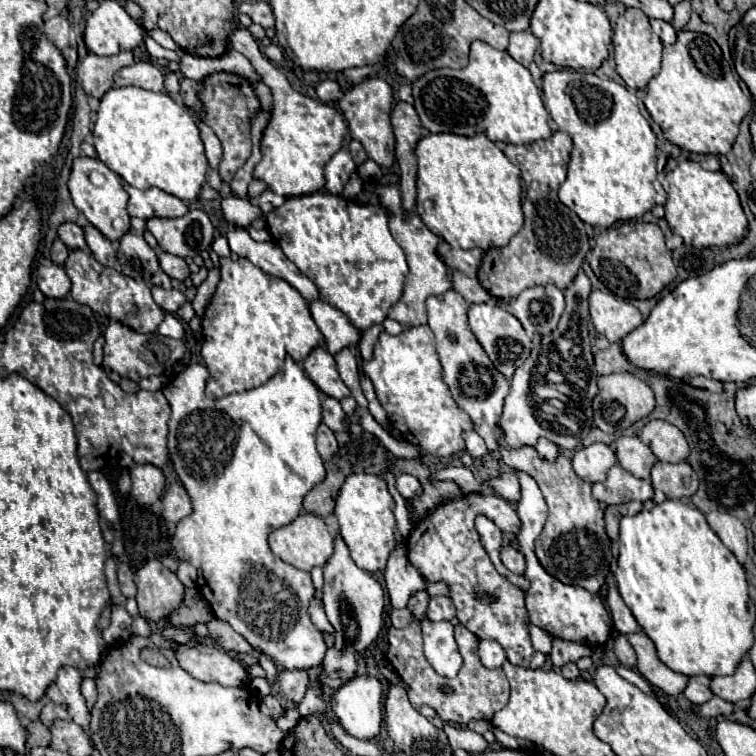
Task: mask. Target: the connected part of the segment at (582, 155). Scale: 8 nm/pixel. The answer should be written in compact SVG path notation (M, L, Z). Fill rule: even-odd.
M556 70L542 76L542 98L552 120L574 142L568 176L558 196L582 222L608 228L620 220L640 218L652 206L666 203L667 194L656 181L656 167L665 166L672 157L672 144L656 135L638 110L638 98L632 92L592 72Z

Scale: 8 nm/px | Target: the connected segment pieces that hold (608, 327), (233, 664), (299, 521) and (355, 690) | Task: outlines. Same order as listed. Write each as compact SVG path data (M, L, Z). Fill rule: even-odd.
M600 290L590 294L590 316L596 332L604 334L610 342L620 342L628 332L644 322L640 310L629 300Z
M172 646L176 652L178 664L196 680L202 682L218 682L224 686L240 686L248 684L246 672L240 662L232 660L230 654L218 650L214 646Z
M300 512L298 518L294 522L290 522L288 526L276 528L270 536L268 536L268 544L270 550L274 552L274 556L278 556L282 562L298 568L298 570L312 570L316 566L324 566L328 556L334 550L334 536L330 534L328 526L324 524L324 520L320 516L308 514L308 512Z
M356 672L348 682L344 682L334 694L332 694L332 702L330 708L334 712L334 716L338 718L340 724L346 726L346 730L360 738L360 740L372 740L378 736L380 732L380 724L382 724L382 682L376 676L370 676L368 672Z

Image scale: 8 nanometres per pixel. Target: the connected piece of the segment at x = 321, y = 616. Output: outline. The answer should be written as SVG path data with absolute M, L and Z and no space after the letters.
M312 600L312 602L308 604L308 616L310 616L312 624L314 624L322 634L326 634L326 632L336 634L334 628L332 628L332 624L330 624L328 618L326 618L326 612L324 612L324 606L320 604L320 600Z

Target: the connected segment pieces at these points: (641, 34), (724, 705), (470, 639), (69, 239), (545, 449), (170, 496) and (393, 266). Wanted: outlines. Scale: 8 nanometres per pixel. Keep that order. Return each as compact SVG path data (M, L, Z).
M626 8L626 12L618 18L614 36L614 60L616 60L616 72L626 82L628 90L632 92L644 92L648 80L660 72L660 54L662 54L662 42L650 28L648 16L640 12L638 8Z
M714 696L708 704L702 704L702 706L694 706L694 714L702 714L702 716L708 716L708 718L716 718L716 716L730 716L734 714L734 704L732 702L726 702L718 696Z
M414 620L410 626L396 630L390 628L388 630L388 642L392 640L392 646L388 648L388 662L396 668L396 672L404 678L404 682L410 686L408 698L414 706L422 706L428 704L430 708L434 708L440 718L444 722L458 722L458 724L468 724L470 720L492 720L492 716L504 708L504 704L508 704L508 696L510 696L510 686L508 680L504 676L502 668L486 668L480 662L478 656L478 638L468 632L462 624L456 626L456 642L458 642L458 650L464 658L462 670L458 672L458 676L454 680L448 680L440 674L436 674L436 670L428 664L424 652L422 652L422 634L420 634L420 622Z
M64 222L64 224L60 224L60 226L58 226L58 238L60 238L70 250L80 248L80 250L88 252L86 240L84 240L84 232L82 232L82 228L80 228L78 224L74 224L74 222Z
M540 438L534 448L536 448L538 456L544 458L544 460L556 460L556 456L558 456L558 446L552 444L552 442L546 440L546 438Z
M170 484L166 494L162 496L162 504L164 504L164 520L166 522L180 522L182 518L186 518L188 514L192 514L192 500L188 496L188 492L180 486L180 484Z
M314 192L306 196L288 198L280 208L268 214L266 224L272 238L284 250L288 260L294 262L298 270L316 284L322 300L326 300L328 304L332 304L348 316L354 328L368 330L370 326L380 324L386 318L390 306L400 300L404 292L408 264L400 244L392 238L388 230L388 216L380 206L362 206L342 196Z

